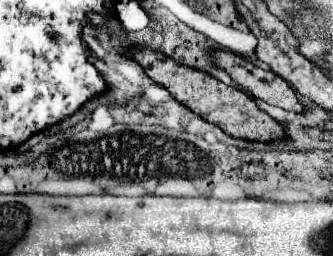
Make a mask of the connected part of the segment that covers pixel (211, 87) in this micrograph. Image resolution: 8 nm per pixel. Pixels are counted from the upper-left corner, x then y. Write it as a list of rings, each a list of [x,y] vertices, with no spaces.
[[[149,48],[131,50],[131,56],[145,68],[145,72],[151,80],[155,80],[163,88],[167,88],[179,102],[189,106],[195,114],[199,114],[207,122],[217,124],[225,134],[243,138],[243,140],[255,140],[255,142],[273,142],[273,140],[287,138],[285,128],[277,120],[273,120],[267,112],[263,112],[255,104],[255,100],[251,96],[247,96],[247,92],[237,90],[233,86],[225,86],[221,80],[217,80],[205,72],[181,66],[181,64],[173,62],[171,58],[167,58],[159,52],[153,52]]]

